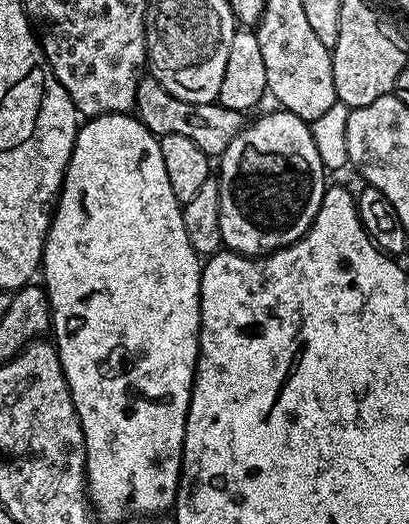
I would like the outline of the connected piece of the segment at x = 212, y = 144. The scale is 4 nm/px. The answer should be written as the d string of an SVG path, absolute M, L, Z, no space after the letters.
M150 75L140 78L134 113L151 133L156 134L157 138L166 135L183 135L185 139L198 143L198 147L202 147L202 151L212 159L219 158L220 154L226 151L226 147L230 147L232 140L239 135L246 124L245 114L241 110L231 109L216 101L186 103L170 95L170 91L166 91L166 87L162 87L158 79Z

